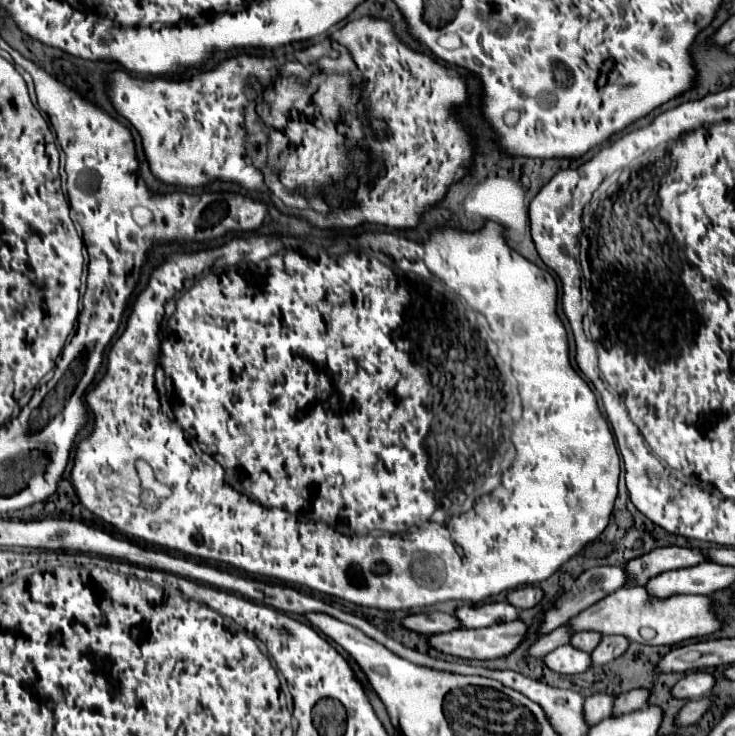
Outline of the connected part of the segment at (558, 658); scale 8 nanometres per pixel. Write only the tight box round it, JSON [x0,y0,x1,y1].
[543,645,589,675]

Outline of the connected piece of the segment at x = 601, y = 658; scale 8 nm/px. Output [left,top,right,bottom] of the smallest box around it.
[591,637,629,667]

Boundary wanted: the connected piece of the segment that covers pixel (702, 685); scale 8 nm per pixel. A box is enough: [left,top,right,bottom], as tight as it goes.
[671,671,715,699]

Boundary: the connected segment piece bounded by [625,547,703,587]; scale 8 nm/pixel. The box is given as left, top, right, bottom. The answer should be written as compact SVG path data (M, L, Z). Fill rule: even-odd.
M683 547L653 549L651 553L631 559L625 565L625 573L627 573L625 587L643 587L651 577L659 573L697 565L701 563L701 553L703 551L693 551L693 549L683 549Z

